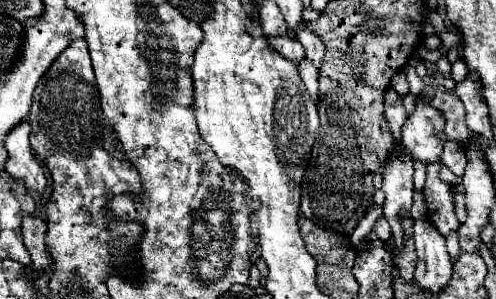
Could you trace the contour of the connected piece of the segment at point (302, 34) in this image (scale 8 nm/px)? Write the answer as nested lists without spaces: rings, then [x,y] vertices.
[[[305,19],[299,21],[295,35],[305,47],[305,57],[311,59],[315,63],[315,67],[321,67],[321,61],[323,61],[323,55],[325,55],[325,43],[321,41],[321,37],[317,33],[309,31],[309,23]]]

